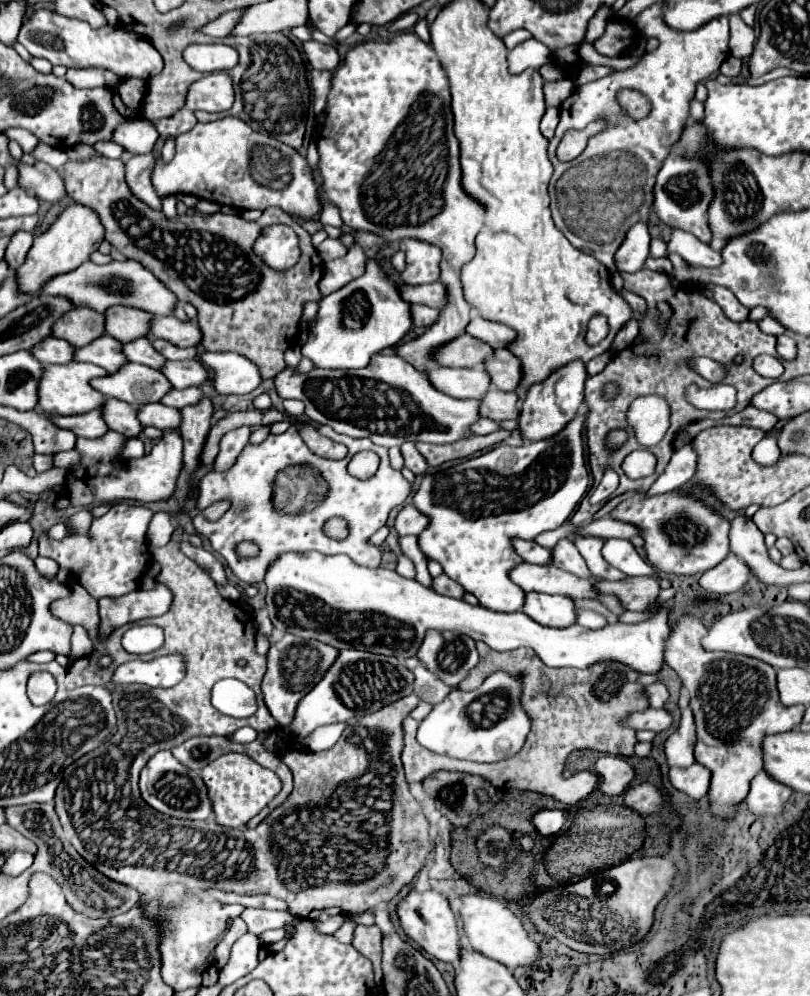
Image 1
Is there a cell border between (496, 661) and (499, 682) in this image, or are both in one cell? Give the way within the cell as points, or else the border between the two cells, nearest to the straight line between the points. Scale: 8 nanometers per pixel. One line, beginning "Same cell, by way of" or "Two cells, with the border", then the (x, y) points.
Two cells, with the border (526, 712), (521, 706), (521, 682), (519, 676), (510, 675), (508, 672), (495, 672), (477, 689), (468, 692), (461, 689)

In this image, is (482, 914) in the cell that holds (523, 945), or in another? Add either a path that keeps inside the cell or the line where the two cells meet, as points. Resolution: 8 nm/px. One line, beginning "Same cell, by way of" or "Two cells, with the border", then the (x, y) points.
Same cell, by way of (502, 931)

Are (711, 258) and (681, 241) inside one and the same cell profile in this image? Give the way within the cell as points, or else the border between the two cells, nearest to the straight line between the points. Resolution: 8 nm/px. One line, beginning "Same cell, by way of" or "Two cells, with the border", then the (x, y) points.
Same cell, by way of (696, 256)

